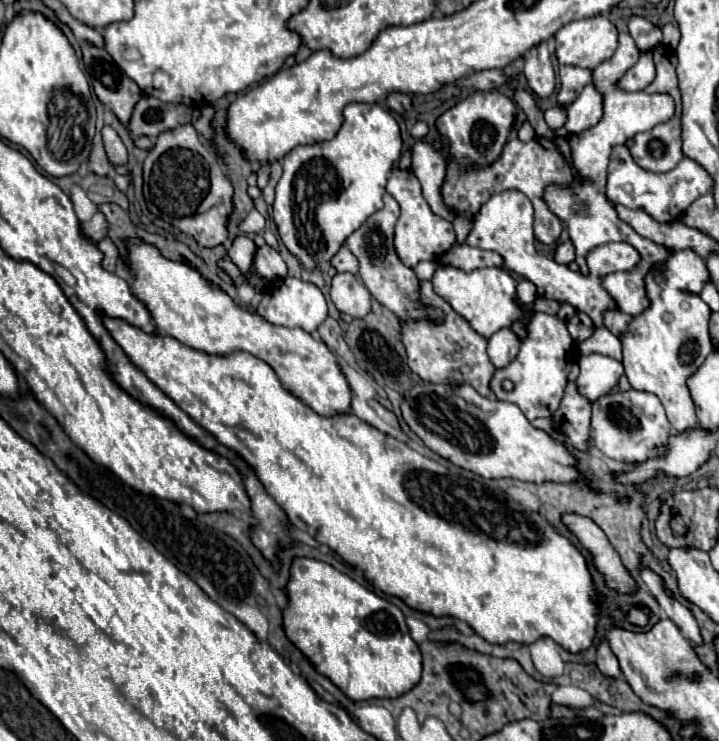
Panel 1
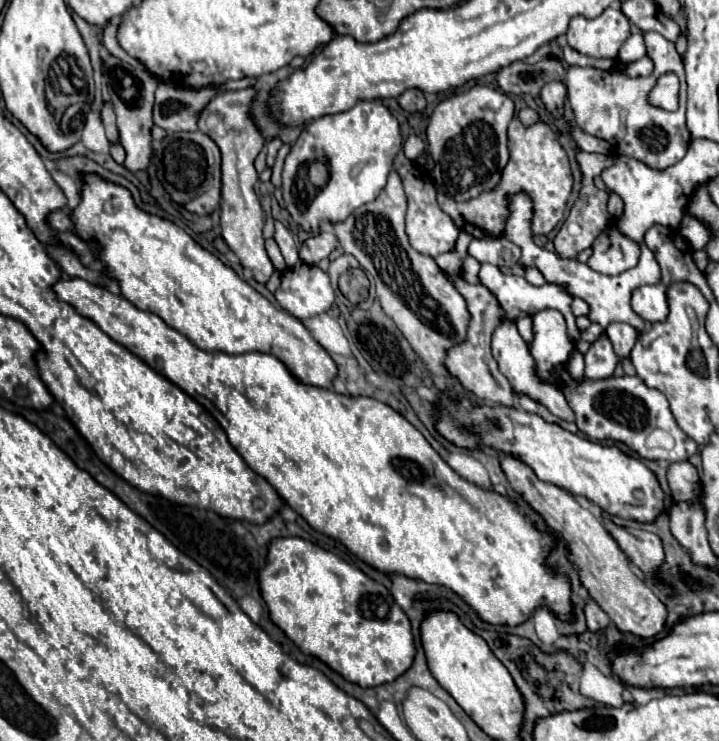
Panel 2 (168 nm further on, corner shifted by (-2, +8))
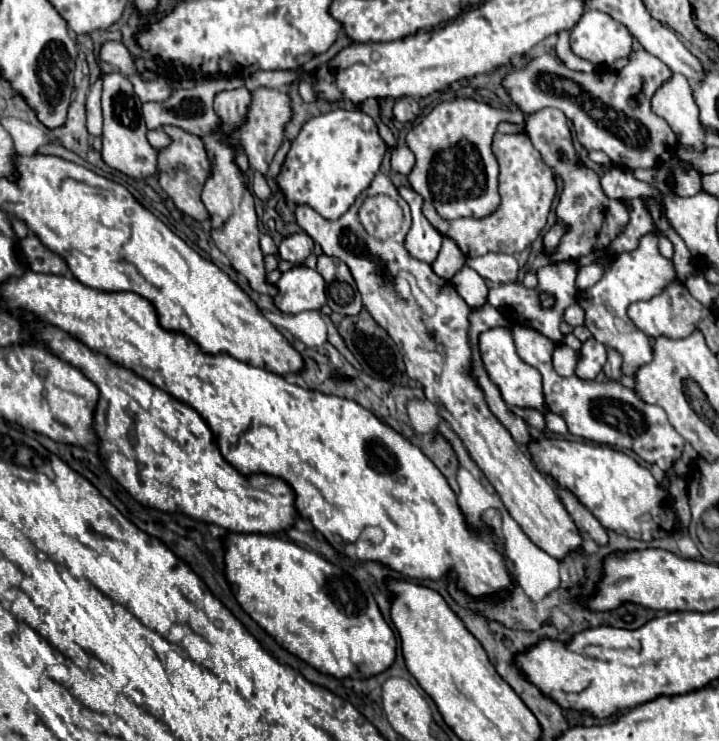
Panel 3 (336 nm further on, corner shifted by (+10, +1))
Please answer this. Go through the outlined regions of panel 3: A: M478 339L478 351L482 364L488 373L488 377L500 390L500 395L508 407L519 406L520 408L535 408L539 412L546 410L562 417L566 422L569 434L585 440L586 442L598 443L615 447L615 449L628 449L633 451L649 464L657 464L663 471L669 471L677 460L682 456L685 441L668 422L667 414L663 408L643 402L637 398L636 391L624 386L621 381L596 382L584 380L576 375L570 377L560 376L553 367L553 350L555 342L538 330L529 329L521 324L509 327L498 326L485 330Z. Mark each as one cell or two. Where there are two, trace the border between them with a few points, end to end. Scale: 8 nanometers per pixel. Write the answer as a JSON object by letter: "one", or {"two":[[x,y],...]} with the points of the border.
{"A":{"two":[[509,327],[516,352],[541,375],[541,389],[546,409]]}}

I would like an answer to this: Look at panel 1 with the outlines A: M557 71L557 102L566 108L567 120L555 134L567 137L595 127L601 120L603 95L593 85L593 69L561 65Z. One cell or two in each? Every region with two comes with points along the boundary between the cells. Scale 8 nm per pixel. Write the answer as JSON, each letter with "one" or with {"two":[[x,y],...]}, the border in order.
{"A":{"two":[[592,84],[589,83],[565,107]]}}

